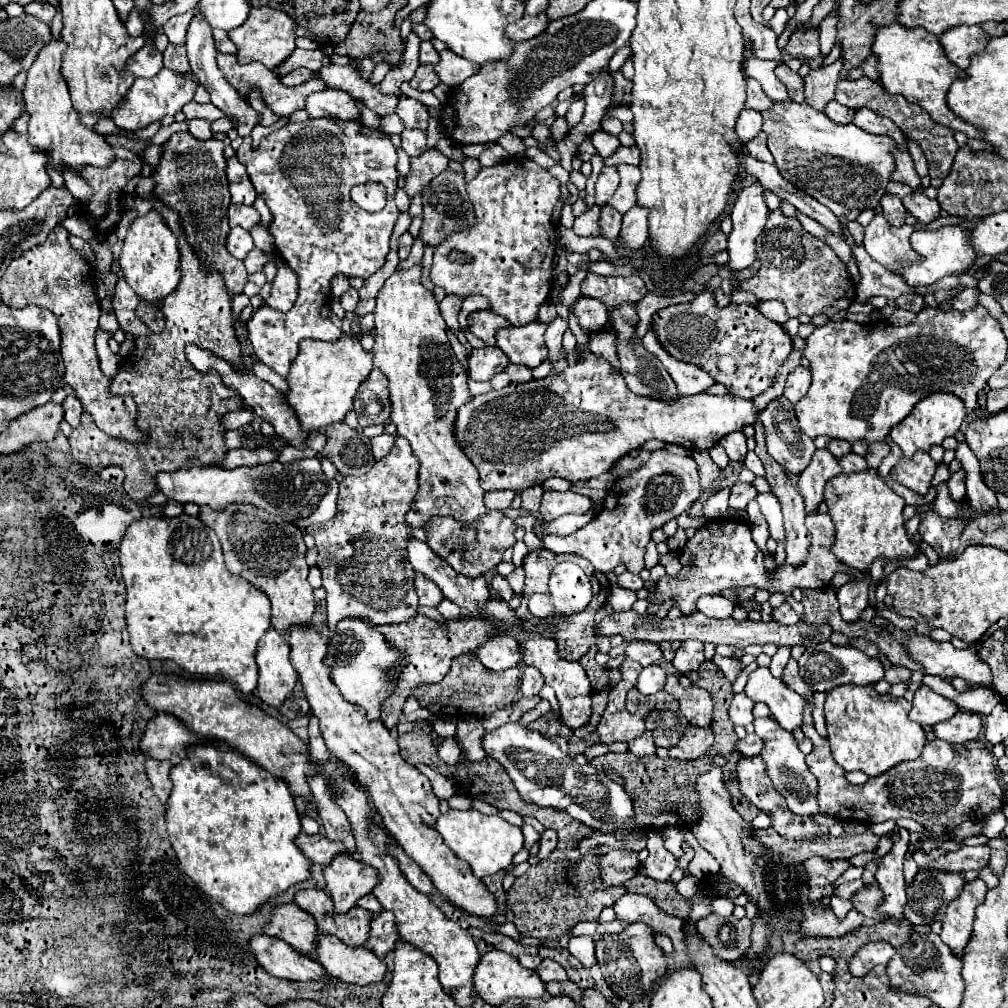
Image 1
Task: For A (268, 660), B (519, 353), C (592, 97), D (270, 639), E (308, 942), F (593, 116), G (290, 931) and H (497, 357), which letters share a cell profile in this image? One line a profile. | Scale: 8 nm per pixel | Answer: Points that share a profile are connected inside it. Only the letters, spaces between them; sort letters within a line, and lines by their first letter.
A D
B
C F
E G
H

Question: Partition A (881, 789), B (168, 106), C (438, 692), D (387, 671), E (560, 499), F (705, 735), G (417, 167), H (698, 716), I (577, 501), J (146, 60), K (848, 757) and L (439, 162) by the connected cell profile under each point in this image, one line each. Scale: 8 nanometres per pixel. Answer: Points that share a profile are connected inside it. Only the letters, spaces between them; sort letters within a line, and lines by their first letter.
A
B
C
D
E I
F
G L
H
J
K

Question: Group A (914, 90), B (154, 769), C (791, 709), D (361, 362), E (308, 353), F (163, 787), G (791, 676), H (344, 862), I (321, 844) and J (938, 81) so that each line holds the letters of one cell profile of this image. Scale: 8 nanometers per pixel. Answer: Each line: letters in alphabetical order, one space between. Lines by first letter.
A J
B F
C
D E
G
H
I

